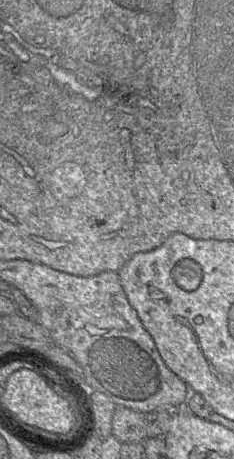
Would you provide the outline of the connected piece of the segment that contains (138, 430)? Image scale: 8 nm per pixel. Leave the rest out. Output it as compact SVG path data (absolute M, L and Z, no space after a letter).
M116 406L112 435L121 443L143 443L148 438L145 414L124 406Z

